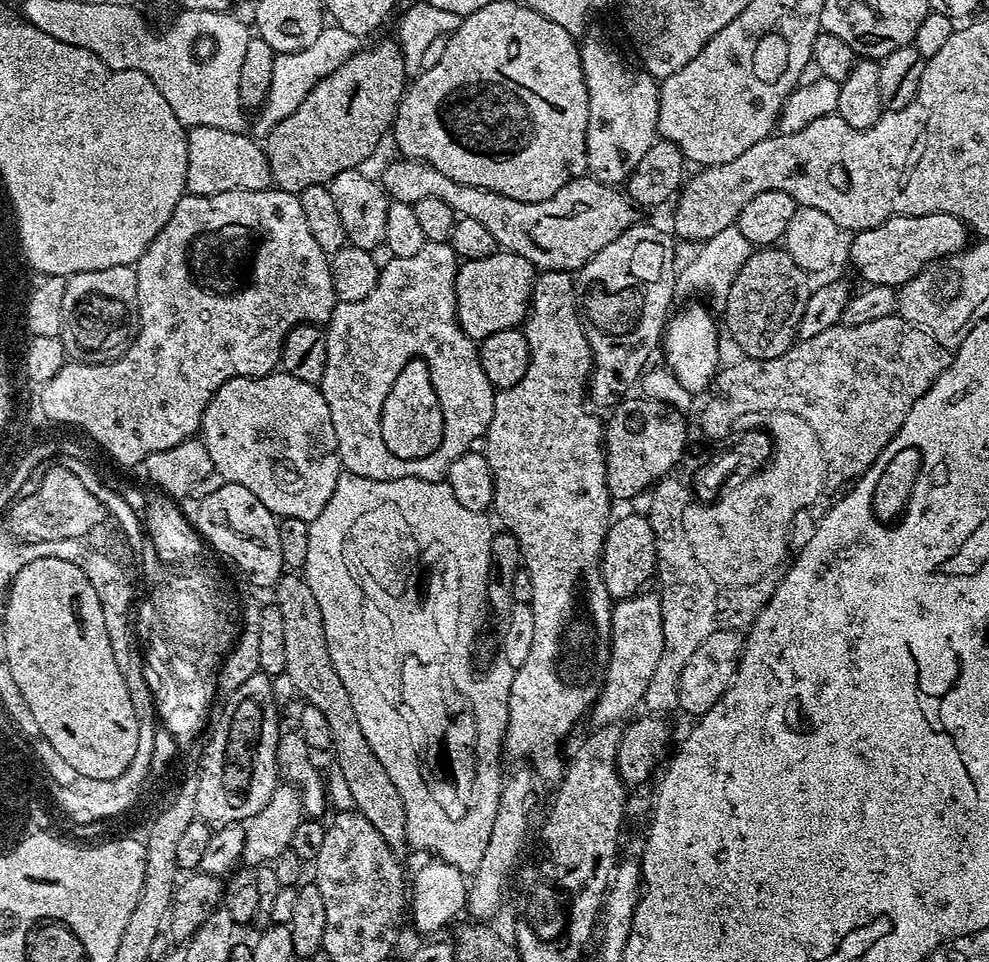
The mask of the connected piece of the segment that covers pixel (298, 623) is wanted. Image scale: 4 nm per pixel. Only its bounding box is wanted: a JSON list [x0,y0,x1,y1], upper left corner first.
[274,574,409,853]

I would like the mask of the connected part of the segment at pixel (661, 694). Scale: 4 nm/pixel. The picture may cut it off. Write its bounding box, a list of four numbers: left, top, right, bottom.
[642,474,777,714]

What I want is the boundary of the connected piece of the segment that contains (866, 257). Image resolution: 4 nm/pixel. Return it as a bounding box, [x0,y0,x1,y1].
[846,214,970,289]

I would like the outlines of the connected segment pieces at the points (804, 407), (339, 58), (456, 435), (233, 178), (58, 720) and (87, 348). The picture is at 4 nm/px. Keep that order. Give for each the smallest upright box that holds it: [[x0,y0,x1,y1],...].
[[700,314,953,489],[255,38,354,137],[318,200,497,480],[185,126,273,196],[4,558,138,781],[59,265,139,364]]

